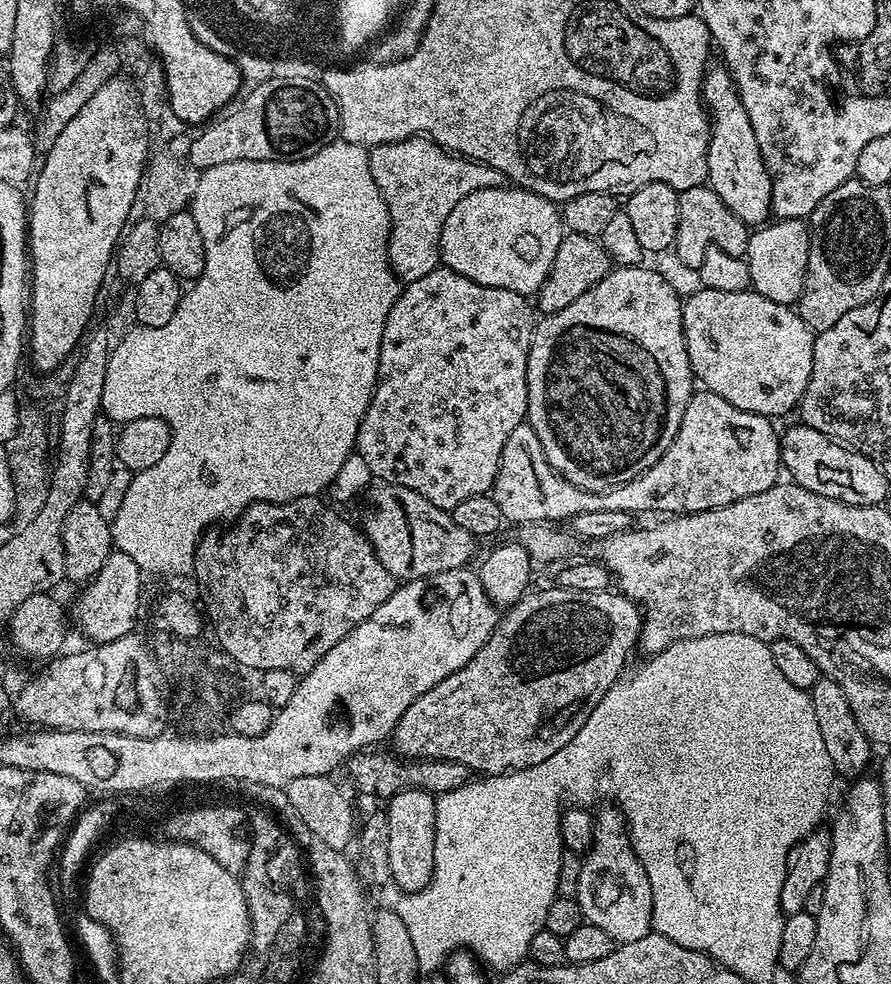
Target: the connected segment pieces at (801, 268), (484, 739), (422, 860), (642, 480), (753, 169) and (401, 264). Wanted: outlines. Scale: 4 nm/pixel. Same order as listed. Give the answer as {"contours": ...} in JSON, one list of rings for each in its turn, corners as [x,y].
{"contours":[[[[773,219],[757,227],[748,237],[746,253],[751,291],[762,294],[762,298],[770,298],[770,302],[795,305],[808,277],[808,259],[812,241],[809,225],[803,219]]],[[[551,587],[544,588],[541,592],[529,591],[519,602],[509,607],[503,613],[496,629],[490,634],[488,641],[482,646],[482,650],[478,650],[478,654],[474,654],[474,658],[470,658],[470,662],[466,662],[466,666],[462,666],[462,670],[442,678],[442,682],[438,682],[438,686],[426,690],[426,694],[422,694],[409,706],[406,714],[402,714],[402,718],[396,724],[396,729],[392,731],[390,737],[390,744],[397,748],[395,751],[401,757],[407,758],[409,761],[449,760],[465,764],[476,774],[505,776],[508,772],[526,770],[530,766],[538,766],[538,762],[546,762],[546,758],[550,758],[550,754],[562,750],[562,746],[566,746],[566,742],[570,742],[570,738],[574,738],[574,734],[578,734],[578,730],[582,730],[588,713],[594,710],[594,706],[598,706],[598,702],[602,702],[602,698],[611,690],[612,685],[621,679],[620,670],[623,668],[624,662],[631,654],[632,648],[634,652],[639,645],[642,613],[636,604],[632,600],[627,600],[623,594],[612,596],[611,591],[575,592],[569,588]]],[[[407,788],[405,792],[391,797],[387,801],[386,811],[390,822],[390,858],[388,859],[388,875],[391,883],[396,883],[401,893],[421,892],[432,880],[434,874],[434,838],[436,837],[436,809],[438,800],[431,792],[423,792],[421,788]]],[[[693,391],[674,442],[670,442],[666,454],[654,466],[609,492],[587,492],[566,482],[553,470],[538,442],[538,434],[525,422],[514,426],[514,431],[506,437],[490,495],[498,502],[505,521],[515,526],[568,522],[583,512],[602,510],[633,514],[709,512],[747,496],[762,494],[781,479],[782,436],[772,424],[775,423],[769,417],[738,410],[738,406],[718,394]]],[[[723,67],[714,68],[705,75],[702,89],[702,99],[705,105],[710,106],[711,116],[706,184],[714,189],[718,198],[722,198],[722,202],[726,202],[726,206],[730,206],[733,214],[744,224],[760,226],[773,215],[770,174],[758,150],[758,138],[754,138],[750,118],[746,118],[746,110],[731,75]]],[[[423,136],[371,145],[368,165],[392,223],[388,232],[388,265],[404,284],[423,278],[441,263],[442,226],[450,218],[450,210],[466,194],[483,188],[503,188],[506,184],[506,177],[494,170],[494,166],[457,156]]]]}

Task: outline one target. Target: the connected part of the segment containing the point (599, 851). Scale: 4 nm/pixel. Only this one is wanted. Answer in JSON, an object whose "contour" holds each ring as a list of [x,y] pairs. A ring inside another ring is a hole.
{"contour":[[[619,807],[604,808],[595,817],[594,838],[592,847],[583,853],[580,864],[580,873],[576,876],[576,892],[574,899],[580,903],[580,913],[587,923],[598,926],[610,934],[610,938],[617,945],[626,942],[638,942],[647,932],[653,931],[652,927],[652,891],[650,890],[650,878],[646,878],[646,870],[638,858],[638,854],[632,845],[632,838],[623,812]]]}

